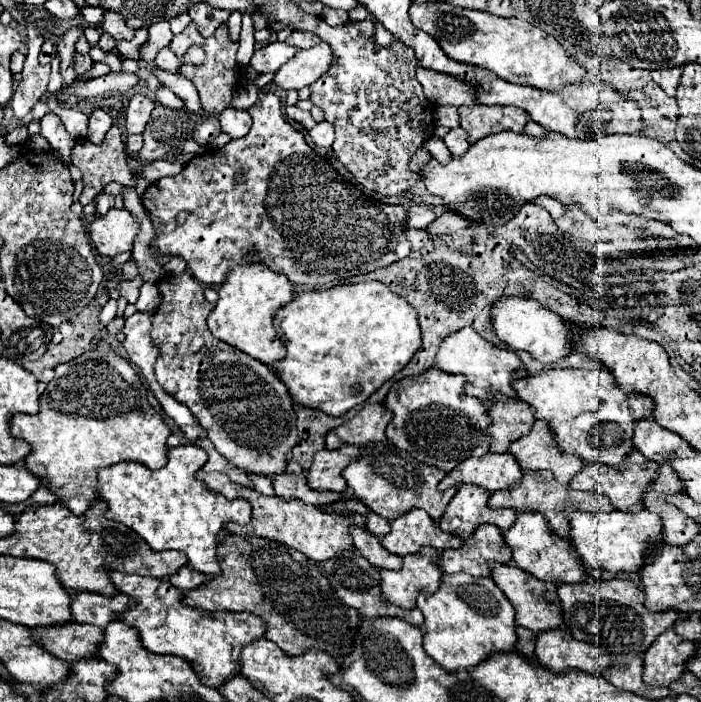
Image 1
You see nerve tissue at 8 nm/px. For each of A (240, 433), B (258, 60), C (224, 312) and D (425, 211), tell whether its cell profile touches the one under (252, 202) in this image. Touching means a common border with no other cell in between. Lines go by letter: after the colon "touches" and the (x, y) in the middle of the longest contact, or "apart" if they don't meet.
A: touches (195, 278)
B: apart
C: touches (257, 262)
D: touches (406, 218)

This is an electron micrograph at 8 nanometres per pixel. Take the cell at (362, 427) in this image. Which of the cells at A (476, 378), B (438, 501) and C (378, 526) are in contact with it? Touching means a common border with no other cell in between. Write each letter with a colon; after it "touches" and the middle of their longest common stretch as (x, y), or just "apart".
A: apart
B: touches (372, 441)
C: apart

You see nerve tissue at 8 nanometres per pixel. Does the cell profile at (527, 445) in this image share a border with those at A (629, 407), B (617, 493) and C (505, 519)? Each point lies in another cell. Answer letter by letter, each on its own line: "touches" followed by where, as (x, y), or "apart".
A: touches (570, 453)
B: touches (576, 473)
C: apart

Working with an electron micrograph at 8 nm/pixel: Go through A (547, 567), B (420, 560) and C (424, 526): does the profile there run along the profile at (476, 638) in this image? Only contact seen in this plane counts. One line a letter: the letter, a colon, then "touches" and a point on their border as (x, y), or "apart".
A: apart
B: touches (428, 591)
C: apart

